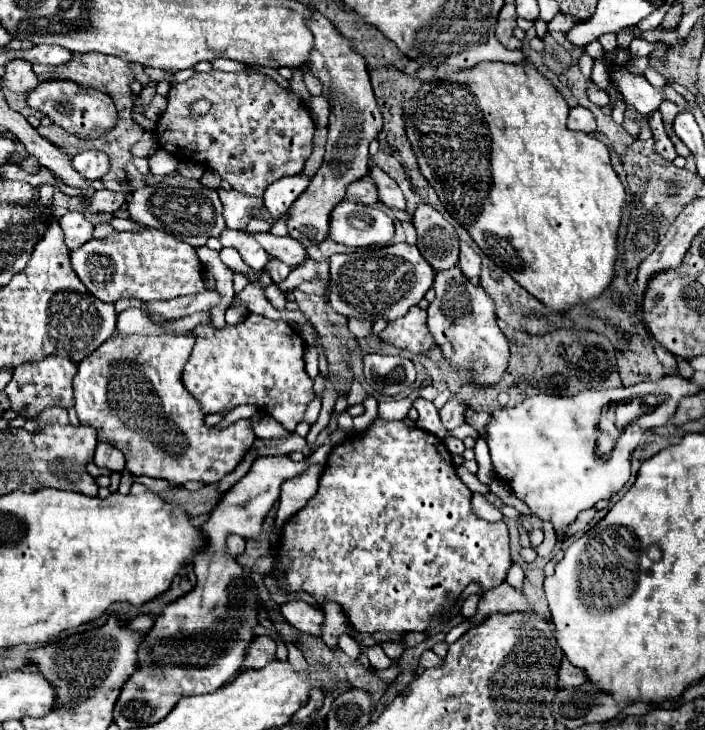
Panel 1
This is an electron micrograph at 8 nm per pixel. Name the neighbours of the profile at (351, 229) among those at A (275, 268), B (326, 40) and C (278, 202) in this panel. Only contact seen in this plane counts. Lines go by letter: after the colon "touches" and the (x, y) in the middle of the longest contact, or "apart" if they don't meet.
A: apart
B: touches (330, 214)
C: apart

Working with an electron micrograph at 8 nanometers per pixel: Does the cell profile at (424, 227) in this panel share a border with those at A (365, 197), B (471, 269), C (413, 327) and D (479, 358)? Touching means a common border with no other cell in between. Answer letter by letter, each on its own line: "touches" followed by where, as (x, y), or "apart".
A: apart
B: touches (458, 252)
C: apart
D: touches (446, 268)

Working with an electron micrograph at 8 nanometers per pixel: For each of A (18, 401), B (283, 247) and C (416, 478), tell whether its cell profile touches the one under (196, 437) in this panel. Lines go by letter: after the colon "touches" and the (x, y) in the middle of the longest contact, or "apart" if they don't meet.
A: touches (72, 385)
B: apart
C: apart

